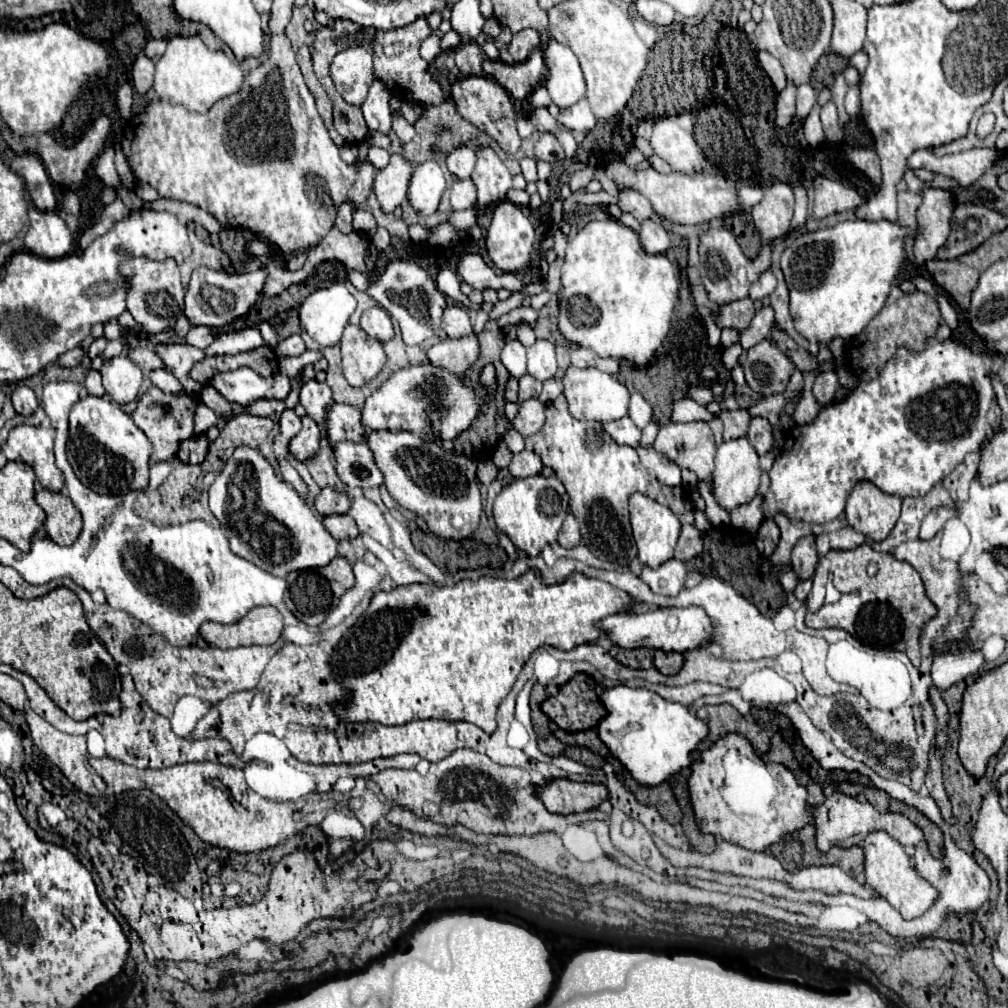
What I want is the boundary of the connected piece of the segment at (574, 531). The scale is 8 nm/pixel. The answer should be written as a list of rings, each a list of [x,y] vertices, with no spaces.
[[[568,512],[566,520],[564,520],[564,524],[562,524],[562,530],[560,530],[558,542],[560,542],[560,546],[564,546],[564,548],[574,548],[574,546],[580,542],[578,520],[574,518],[574,514],[572,514],[572,512]]]

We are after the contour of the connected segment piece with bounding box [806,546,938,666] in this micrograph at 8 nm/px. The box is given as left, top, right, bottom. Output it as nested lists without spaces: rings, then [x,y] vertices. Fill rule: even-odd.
[[[858,546],[856,550],[846,550],[846,552],[832,550],[820,557],[812,577],[812,586],[814,586],[816,576],[824,576],[830,572],[834,576],[834,586],[838,590],[842,590],[844,594],[856,592],[860,596],[860,604],[822,606],[818,612],[806,614],[806,626],[810,626],[810,628],[844,628],[854,638],[858,638],[862,644],[872,646],[872,648],[900,650],[900,652],[908,654],[908,658],[912,660],[914,666],[920,666],[920,646],[918,646],[920,630],[938,612],[934,602],[924,592],[920,574],[908,562],[896,560],[892,554],[886,554],[886,552],[874,552],[870,546]],[[870,562],[874,562],[878,566],[878,572],[872,578],[866,574],[866,566]]]

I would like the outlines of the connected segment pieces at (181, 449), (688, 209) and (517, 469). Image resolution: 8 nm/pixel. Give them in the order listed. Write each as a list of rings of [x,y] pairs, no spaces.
[[[196,434],[188,440],[182,440],[178,446],[178,460],[186,462],[186,464],[200,464],[206,458],[208,452],[208,438],[206,434]]]
[[[614,160],[606,168],[610,180],[614,180],[620,188],[624,190],[638,190],[642,192],[654,206],[656,212],[672,222],[678,224],[704,224],[714,218],[722,218],[730,212],[740,210],[736,190],[730,186],[724,178],[718,176],[708,176],[708,174],[682,174],[682,172],[670,172],[670,174],[660,174],[654,168],[646,170],[636,170],[630,168],[624,160]]]
[[[522,450],[520,454],[512,456],[512,462],[510,462],[508,470],[514,478],[528,478],[528,476],[540,474],[542,462],[540,462],[538,454],[534,454],[530,450]]]

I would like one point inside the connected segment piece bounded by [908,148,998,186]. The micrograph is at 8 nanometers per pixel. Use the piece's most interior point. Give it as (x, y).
(964, 168)

